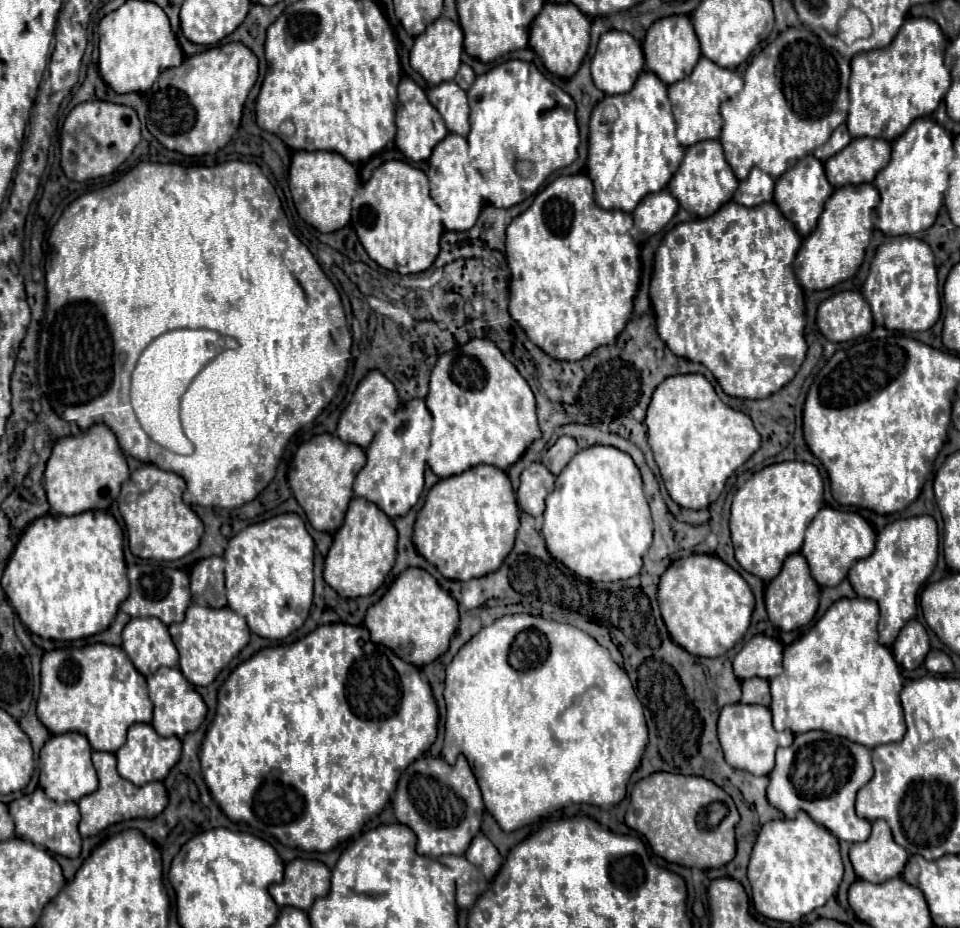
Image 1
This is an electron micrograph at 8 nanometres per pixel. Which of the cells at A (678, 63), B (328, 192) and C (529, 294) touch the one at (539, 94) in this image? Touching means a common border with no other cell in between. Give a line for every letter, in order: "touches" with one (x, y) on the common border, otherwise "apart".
A: apart
B: apart
C: touches (539, 189)

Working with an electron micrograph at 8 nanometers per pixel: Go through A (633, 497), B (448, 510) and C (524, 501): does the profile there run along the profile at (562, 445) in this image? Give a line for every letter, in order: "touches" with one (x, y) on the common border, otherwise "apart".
A: touches (567, 463)
B: apart
C: touches (547, 468)

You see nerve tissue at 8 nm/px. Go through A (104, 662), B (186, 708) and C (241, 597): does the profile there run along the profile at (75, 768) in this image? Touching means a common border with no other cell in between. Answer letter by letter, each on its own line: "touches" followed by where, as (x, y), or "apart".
A: touches (79, 732)
B: apart
C: apart

